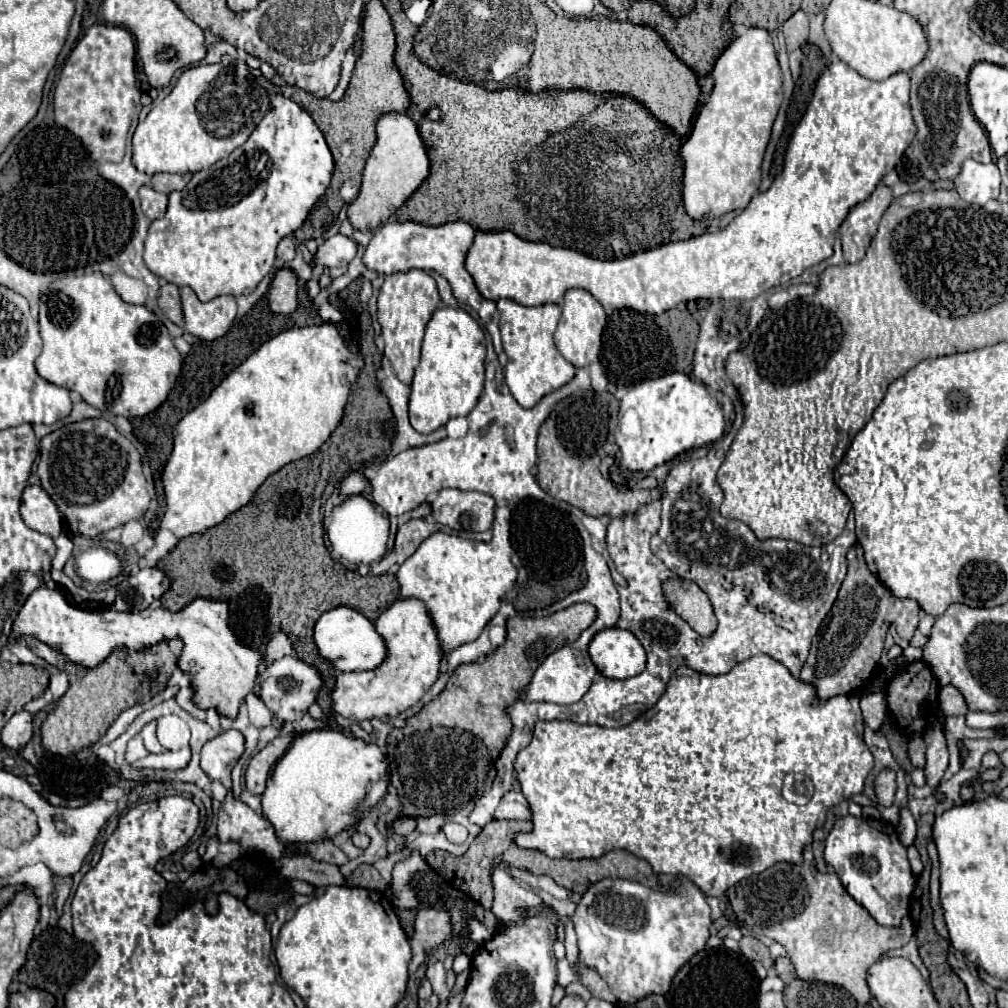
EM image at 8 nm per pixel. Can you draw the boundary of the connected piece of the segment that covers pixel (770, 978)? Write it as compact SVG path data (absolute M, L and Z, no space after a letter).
M769 970L769 974L767 974L767 978L761 982L761 986L759 986L759 990L761 992L769 992L769 990L775 990L775 992L781 992L783 990L783 982L781 982L781 978L773 972L773 970Z

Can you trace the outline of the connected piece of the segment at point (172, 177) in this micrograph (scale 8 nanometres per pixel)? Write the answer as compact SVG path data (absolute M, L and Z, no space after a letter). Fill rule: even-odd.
M155 174L151 180L151 186L157 192L165 192L171 194L173 190L183 190L187 184L187 180L181 174Z

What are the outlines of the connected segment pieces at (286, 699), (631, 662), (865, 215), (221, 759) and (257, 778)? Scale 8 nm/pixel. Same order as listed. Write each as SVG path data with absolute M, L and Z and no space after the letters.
M285 656L261 670L259 684L261 684L259 698L275 714L275 718L279 718L281 722L295 722L295 720L303 718L303 714L307 714L309 706L317 700L323 680L315 666L299 660L297 656Z
M621 628L601 630L589 644L591 660L607 678L631 678L645 670L645 648L633 632Z
M879 184L867 200L855 204L849 210L847 218L843 220L839 228L845 262L853 264L865 256L867 246L871 244L871 238L875 236L879 218L883 216L891 200L893 200L893 190L885 184Z
M225 730L211 738L201 750L201 768L213 780L227 786L231 782L231 768L245 750L245 738L239 730Z
M295 732L289 734L279 734L273 742L269 742L261 752L257 752L245 772L245 788L251 794L263 794L265 790L265 782L269 778L271 768L275 766L275 762L285 754L287 746L291 744L291 740L295 738Z

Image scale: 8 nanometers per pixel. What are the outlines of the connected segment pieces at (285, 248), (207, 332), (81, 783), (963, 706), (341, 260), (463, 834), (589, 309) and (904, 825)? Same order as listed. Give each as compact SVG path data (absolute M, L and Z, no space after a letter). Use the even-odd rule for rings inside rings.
M285 236L277 246L277 258L281 260L293 260L295 258L295 242L291 236Z
M185 286L181 288L183 300L183 330L201 338L215 340L221 338L233 324L237 316L235 296L217 296L209 302L201 302L197 294Z
M39 726L35 728L35 734L31 738L31 742L21 750L21 756L31 762L37 768L37 776L43 784L43 798L47 798L53 806L61 806L61 808L77 808L77 806L85 806L87 802L91 802L91 798L101 794L101 788L109 786L109 784L117 784L123 790L137 786L137 782L127 782L123 780L117 772L113 772L111 766L107 766L105 762L95 758L95 764L87 764L87 762L79 762L75 758L63 758L63 756L53 756L47 754L41 746L41 736L39 736Z
M951 684L943 686L941 692L939 692L939 700L941 700L941 710L943 710L945 716L967 714L967 702L955 686L951 686Z
M335 234L319 244L317 252L313 254L311 264L319 264L327 268L347 266L355 258L355 252L357 252L357 244L351 238L343 234Z
M445 824L443 826L443 832L445 836L453 842L453 844L461 844L467 840L467 828L461 826L461 824Z
M567 290L565 294L565 304L563 304L563 314L555 330L555 346L563 354L565 360L569 360L575 368L589 366L599 358L601 352L601 334L607 324L607 316L603 306L587 292L587 290Z
M907 808L901 810L901 822L897 826L897 832L899 832L899 840L903 842L905 848L909 848L915 842L917 826L915 826L915 818L911 816L911 812Z

